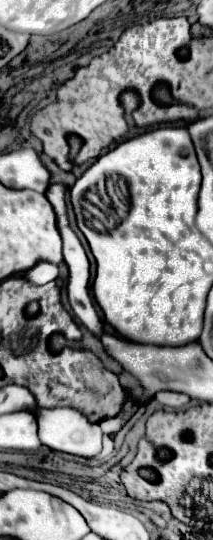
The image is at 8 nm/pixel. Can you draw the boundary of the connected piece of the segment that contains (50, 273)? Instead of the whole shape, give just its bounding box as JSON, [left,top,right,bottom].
[25,263,59,285]

